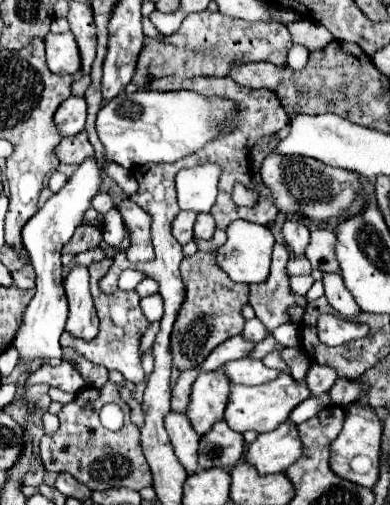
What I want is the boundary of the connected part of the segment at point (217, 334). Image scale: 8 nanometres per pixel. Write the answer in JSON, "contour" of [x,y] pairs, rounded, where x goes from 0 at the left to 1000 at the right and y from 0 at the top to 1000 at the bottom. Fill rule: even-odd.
{"contour":[[[505,497],[500,505],[474,509],[464,521],[464,549],[479,572],[479,588],[438,659],[438,766],[449,762],[464,735],[510,727],[562,679],[623,655],[628,632],[618,624],[618,608],[633,600],[638,568],[592,556],[556,525],[551,505],[551,497]]]}

